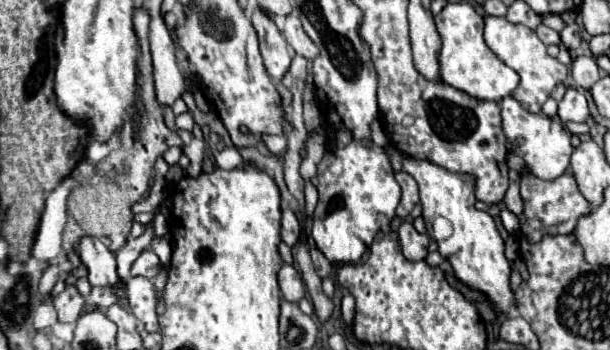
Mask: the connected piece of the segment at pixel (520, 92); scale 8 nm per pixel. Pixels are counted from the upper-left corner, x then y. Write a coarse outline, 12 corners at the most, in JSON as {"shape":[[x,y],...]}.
{"shape":[[485,16],[487,46],[519,74],[513,98],[541,112],[567,66],[531,28]]}

